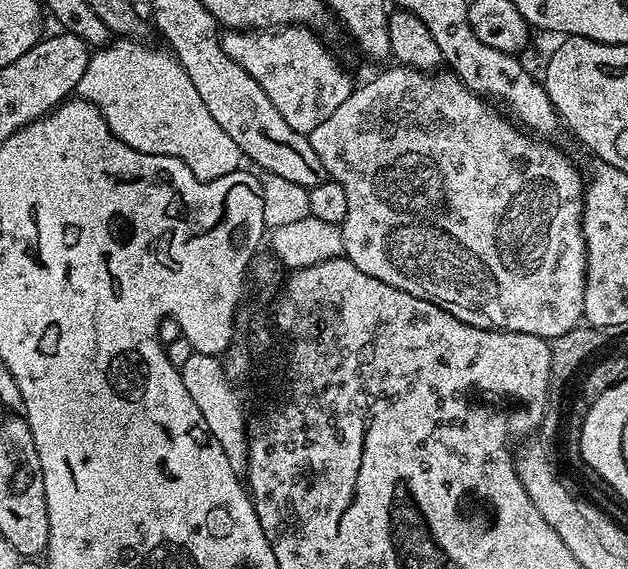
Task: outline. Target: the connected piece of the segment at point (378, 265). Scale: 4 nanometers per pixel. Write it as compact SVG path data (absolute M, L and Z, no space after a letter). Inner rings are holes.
M392 64L389 70L370 79L365 86L357 85L352 95L332 115L312 130L312 146L325 166L327 177L342 184L346 204L352 202L352 214L346 214L340 226L340 234L344 238L343 257L362 268L366 276L374 276L394 288L402 288L402 292L410 292L410 296L430 300L438 304L438 308L450 312L450 316L471 326L483 330L522 332L545 340L562 336L581 325L584 317L584 273L588 267L588 251L582 232L585 179L580 179L575 164L558 147L551 146L543 137L525 132L511 117L503 118L491 101L475 94L454 73L436 73L440 72ZM392 238L404 238L404 246L400 246L400 242L392 242Z

